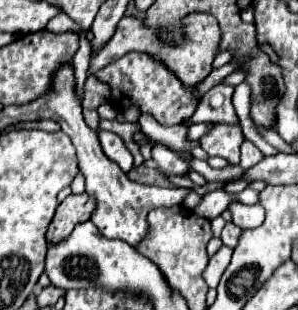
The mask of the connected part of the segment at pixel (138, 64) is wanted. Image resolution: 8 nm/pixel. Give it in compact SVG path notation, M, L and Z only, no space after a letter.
M127 53L123 59L117 59L117 63L111 63L109 67L103 67L95 75L99 79L105 79L111 85L111 101L115 107L127 107L127 105L139 105L141 111L149 111L161 125L175 125L183 123L187 117L193 115L197 107L197 97L205 95L213 85L221 83L229 73L233 73L237 65L223 65L219 69L213 69L207 79L203 79L197 85L195 95L189 95L183 91L181 83L161 65L153 63L145 53Z

